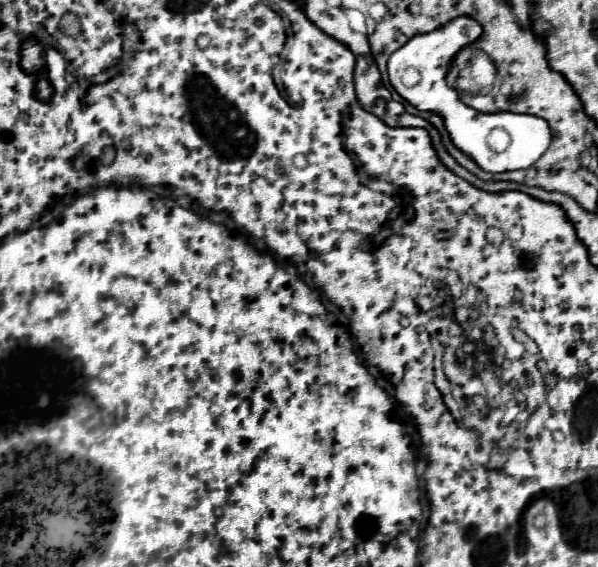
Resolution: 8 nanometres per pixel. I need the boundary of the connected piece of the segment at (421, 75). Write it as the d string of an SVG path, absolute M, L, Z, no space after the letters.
M458 16L444 26L414 36L408 44L396 50L388 60L390 84L394 90L406 98L418 110L436 112L444 118L446 130L450 132L452 142L466 152L482 170L486 172L508 172L508 170L526 170L530 168L550 146L550 128L544 118L532 114L512 114L496 112L484 114L460 102L458 92L448 88L446 72L452 66L456 52L476 42L482 34L480 22L470 16Z

